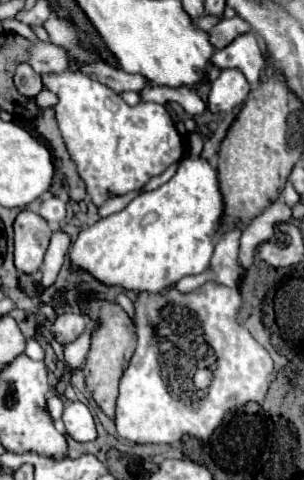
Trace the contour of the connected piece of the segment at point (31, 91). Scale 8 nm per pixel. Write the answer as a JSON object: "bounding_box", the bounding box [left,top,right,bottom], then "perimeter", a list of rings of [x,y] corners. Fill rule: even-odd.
{"bounding_box":[18,63,44,97],"perimeter":[[[20,63],[18,71],[24,71],[24,83],[18,81],[20,93],[24,93],[24,95],[28,95],[28,97],[34,97],[34,95],[38,95],[38,93],[44,89],[42,77],[40,77],[38,73],[34,73],[34,69],[30,69],[28,63]]]}

